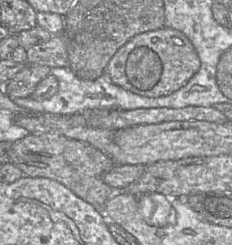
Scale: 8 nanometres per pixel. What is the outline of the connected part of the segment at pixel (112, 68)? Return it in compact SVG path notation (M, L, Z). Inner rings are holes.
M163 27L135 35L108 62L105 73L125 90L156 98L172 94L186 85L200 69L199 56L190 40L179 30Z

